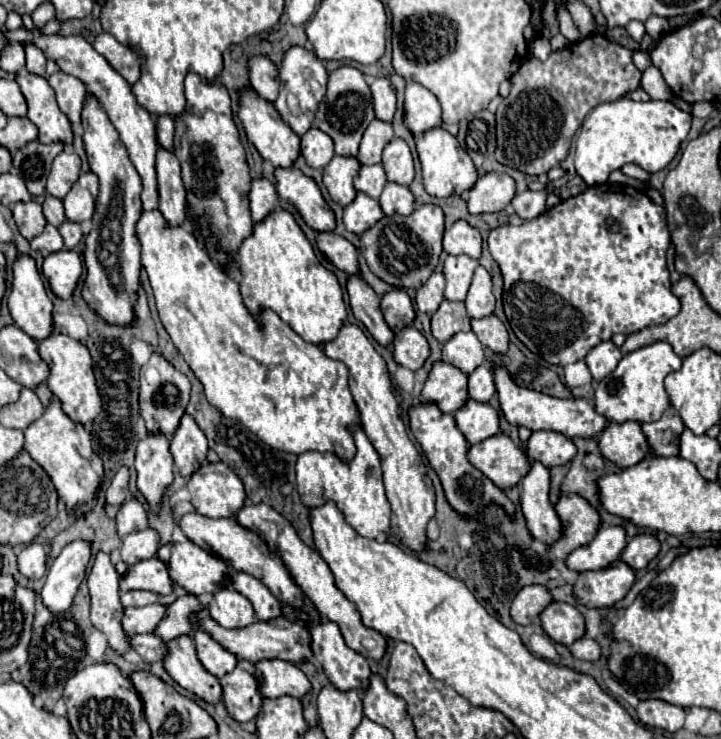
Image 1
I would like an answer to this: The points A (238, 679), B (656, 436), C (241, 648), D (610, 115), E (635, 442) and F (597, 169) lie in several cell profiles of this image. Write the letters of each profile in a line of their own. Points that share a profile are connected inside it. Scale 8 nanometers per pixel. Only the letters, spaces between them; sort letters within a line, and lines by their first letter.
A
B
C
D F
E

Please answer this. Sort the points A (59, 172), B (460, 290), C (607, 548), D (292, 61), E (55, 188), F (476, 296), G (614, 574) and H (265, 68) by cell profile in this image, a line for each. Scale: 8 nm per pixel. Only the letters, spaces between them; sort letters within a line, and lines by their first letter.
A E
B
C
D
F
G
H

